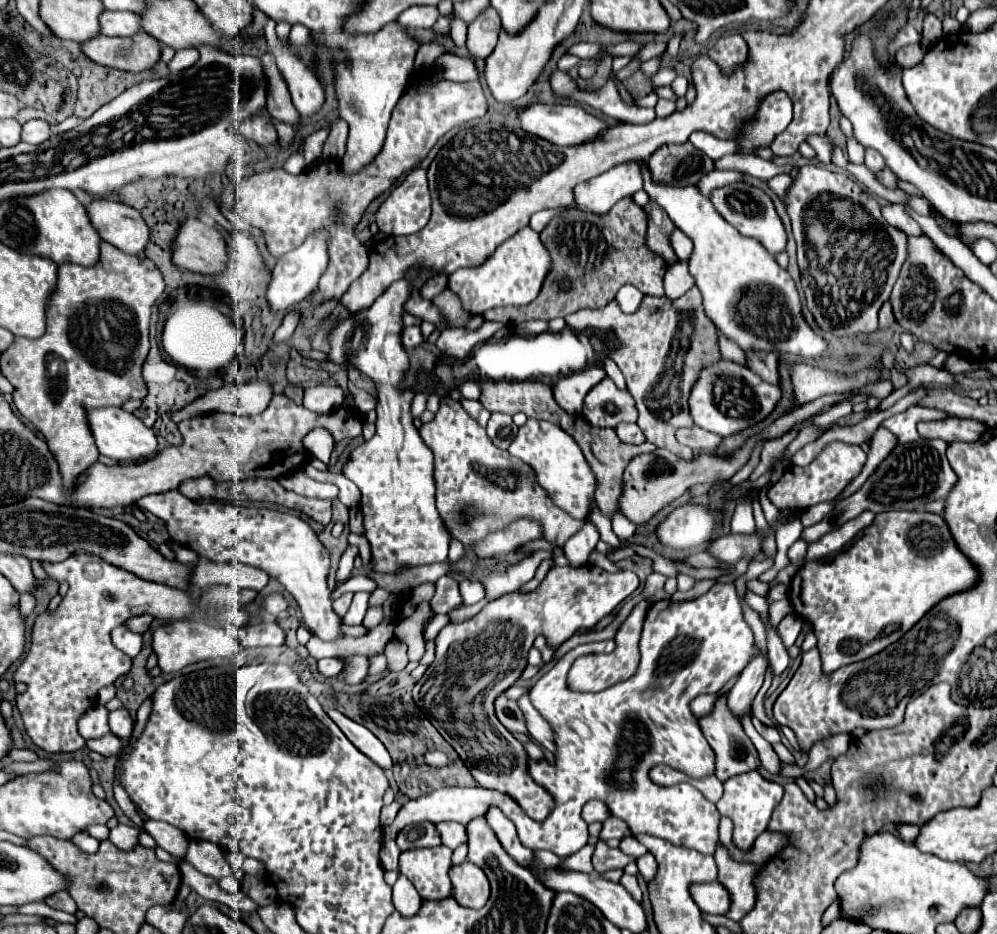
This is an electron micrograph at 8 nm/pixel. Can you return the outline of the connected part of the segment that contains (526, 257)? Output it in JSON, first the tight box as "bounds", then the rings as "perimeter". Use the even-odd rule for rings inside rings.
{"bounds":[449,228,549,314],"perimeter":[[[531,228],[519,230],[515,236],[497,246],[495,254],[489,256],[481,266],[465,268],[465,274],[449,276],[449,290],[455,292],[463,308],[469,314],[483,314],[497,306],[525,306],[537,298],[541,284],[549,274],[549,252],[541,244],[541,238]]]}

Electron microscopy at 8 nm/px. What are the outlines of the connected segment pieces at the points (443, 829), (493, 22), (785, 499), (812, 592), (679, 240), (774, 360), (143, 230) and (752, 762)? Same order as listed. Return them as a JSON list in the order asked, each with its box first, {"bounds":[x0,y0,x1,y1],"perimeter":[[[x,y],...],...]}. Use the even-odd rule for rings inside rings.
[{"bounds":[435,822,467,850],"perimeter":[[[437,822],[435,828],[437,828],[439,836],[441,836],[441,842],[445,846],[449,846],[451,850],[455,850],[461,842],[467,840],[467,832],[465,832],[463,824],[457,824],[457,822]]]},{"bounds":[467,8,501,60],"perimeter":[[[487,8],[471,26],[469,26],[469,34],[467,34],[467,50],[471,54],[471,58],[475,60],[485,60],[495,44],[497,44],[497,36],[501,30],[501,22],[499,16],[493,8]]]},{"bounds":[767,442,867,508],"perimeter":[[[831,442],[809,466],[789,466],[781,480],[769,488],[767,496],[777,508],[809,508],[813,504],[835,498],[845,488],[845,484],[861,472],[865,460],[867,454],[861,450],[861,446],[847,442]]]},{"bounds":[789,510,981,674],"perimeter":[[[893,510],[877,514],[867,532],[863,532],[863,536],[855,536],[837,554],[799,568],[791,580],[789,598],[795,604],[795,612],[809,620],[815,628],[823,672],[831,674],[841,666],[879,654],[909,632],[929,610],[933,610],[933,606],[945,600],[945,596],[977,586],[979,576],[981,572],[977,572],[975,564],[971,564],[971,560],[957,548],[943,516],[931,512]]]},{"bounds":[671,228,693,260],"perimeter":[[[679,228],[671,234],[671,246],[675,248],[675,254],[677,254],[679,260],[689,260],[691,250],[693,250],[693,244],[691,244],[689,236],[685,236]]]},{"bounds":[749,352,779,386],"perimeter":[[[749,352],[749,368],[765,382],[779,386],[779,354],[777,352]]]},{"bounds":[87,198,149,256],"perimeter":[[[103,198],[93,200],[87,206],[87,214],[105,242],[127,254],[141,256],[145,252],[149,244],[149,226],[135,208]]]},{"bounds":[699,692,761,782],"perimeter":[[[725,692],[717,696],[717,702],[713,706],[713,710],[707,716],[699,718],[701,730],[707,738],[707,742],[713,746],[713,750],[717,752],[717,770],[715,776],[723,782],[735,774],[741,772],[749,772],[749,770],[757,770],[761,766],[757,748],[753,746],[753,742],[749,740],[749,736],[745,734],[743,726],[737,724],[737,720],[733,720],[733,716],[729,716],[729,708],[725,708]]]}]

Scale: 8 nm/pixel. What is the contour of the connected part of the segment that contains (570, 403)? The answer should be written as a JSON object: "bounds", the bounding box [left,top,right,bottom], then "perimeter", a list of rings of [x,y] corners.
{"bounds":[553,366,605,414],"perimeter":[[[589,366],[581,372],[559,378],[553,386],[555,402],[566,412],[579,414],[583,409],[583,400],[587,392],[605,378],[605,370],[601,366]]]}

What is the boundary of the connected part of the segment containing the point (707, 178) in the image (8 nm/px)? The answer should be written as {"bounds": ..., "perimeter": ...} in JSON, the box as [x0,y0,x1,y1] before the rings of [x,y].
{"bounds":[697,170,743,194],"perimeter":[[[713,170],[709,174],[705,174],[701,178],[701,182],[697,184],[701,188],[703,194],[711,194],[713,190],[725,186],[725,184],[731,184],[731,182],[741,182],[743,180],[743,174],[741,172],[733,172],[733,170]]]}

